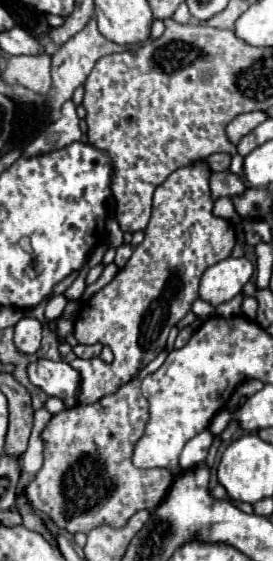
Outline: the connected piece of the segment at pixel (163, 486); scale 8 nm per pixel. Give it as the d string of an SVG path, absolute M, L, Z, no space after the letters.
M138 379L92 405L74 405L54 415L42 433L44 465L28 485L26 497L72 535L88 533L104 523L120 527L140 509L154 511L172 485L172 473L132 465L132 449L144 435L146 423L148 401L140 393Z

